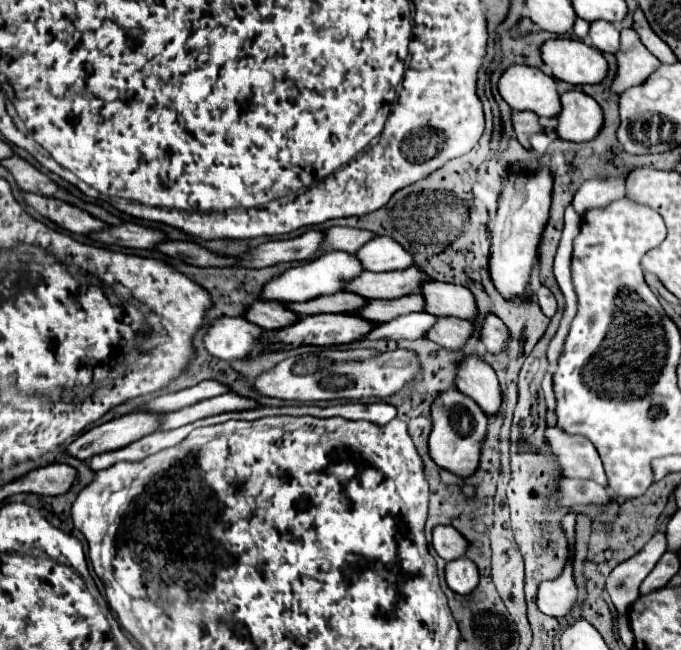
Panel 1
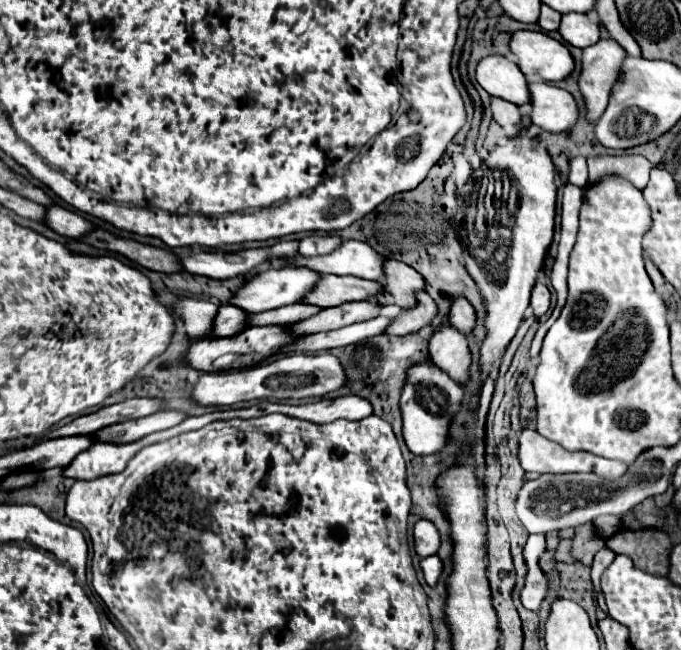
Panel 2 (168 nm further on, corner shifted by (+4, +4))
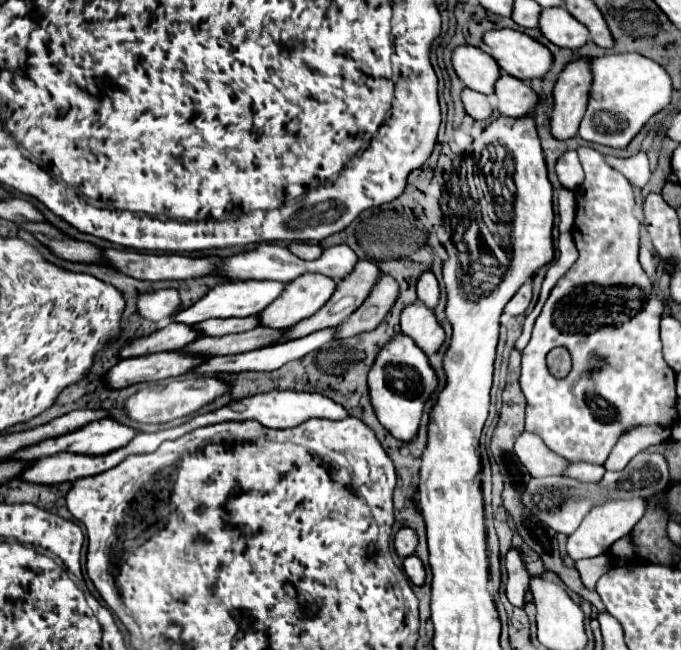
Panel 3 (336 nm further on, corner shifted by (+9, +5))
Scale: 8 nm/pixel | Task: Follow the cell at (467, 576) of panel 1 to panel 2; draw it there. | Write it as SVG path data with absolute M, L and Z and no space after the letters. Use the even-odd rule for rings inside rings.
M431 555L431 557L421 561L421 567L423 567L423 573L425 573L425 581L431 587L435 587L439 577L441 577L441 573L443 573L443 561L437 555Z

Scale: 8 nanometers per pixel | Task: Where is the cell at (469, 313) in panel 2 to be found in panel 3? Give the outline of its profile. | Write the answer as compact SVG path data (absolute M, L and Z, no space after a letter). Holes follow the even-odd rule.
M428 270L428 272L422 272L418 276L418 282L416 282L416 294L418 298L428 306L428 308L434 308L436 302L438 302L438 294L440 294L440 288L438 288L438 280L436 276Z

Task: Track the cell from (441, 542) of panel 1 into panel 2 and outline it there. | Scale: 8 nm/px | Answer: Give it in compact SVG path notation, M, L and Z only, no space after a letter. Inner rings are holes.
M427 519L417 521L415 529L413 529L413 537L415 537L417 555L421 555L421 557L437 555L437 551L441 547L441 537L439 537L437 527L431 521L427 521Z

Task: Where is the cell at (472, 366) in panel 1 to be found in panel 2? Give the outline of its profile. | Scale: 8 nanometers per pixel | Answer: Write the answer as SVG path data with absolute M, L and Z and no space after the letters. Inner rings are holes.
M443 327L429 341L433 365L445 371L459 385L471 379L471 351L467 337L453 327Z

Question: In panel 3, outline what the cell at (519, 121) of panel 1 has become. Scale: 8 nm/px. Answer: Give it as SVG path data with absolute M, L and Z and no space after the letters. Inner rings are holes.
M464 88L462 90L462 104L464 104L464 110L468 116L472 116L474 120L486 120L490 118L492 114L492 102L486 94L478 94L470 88Z

